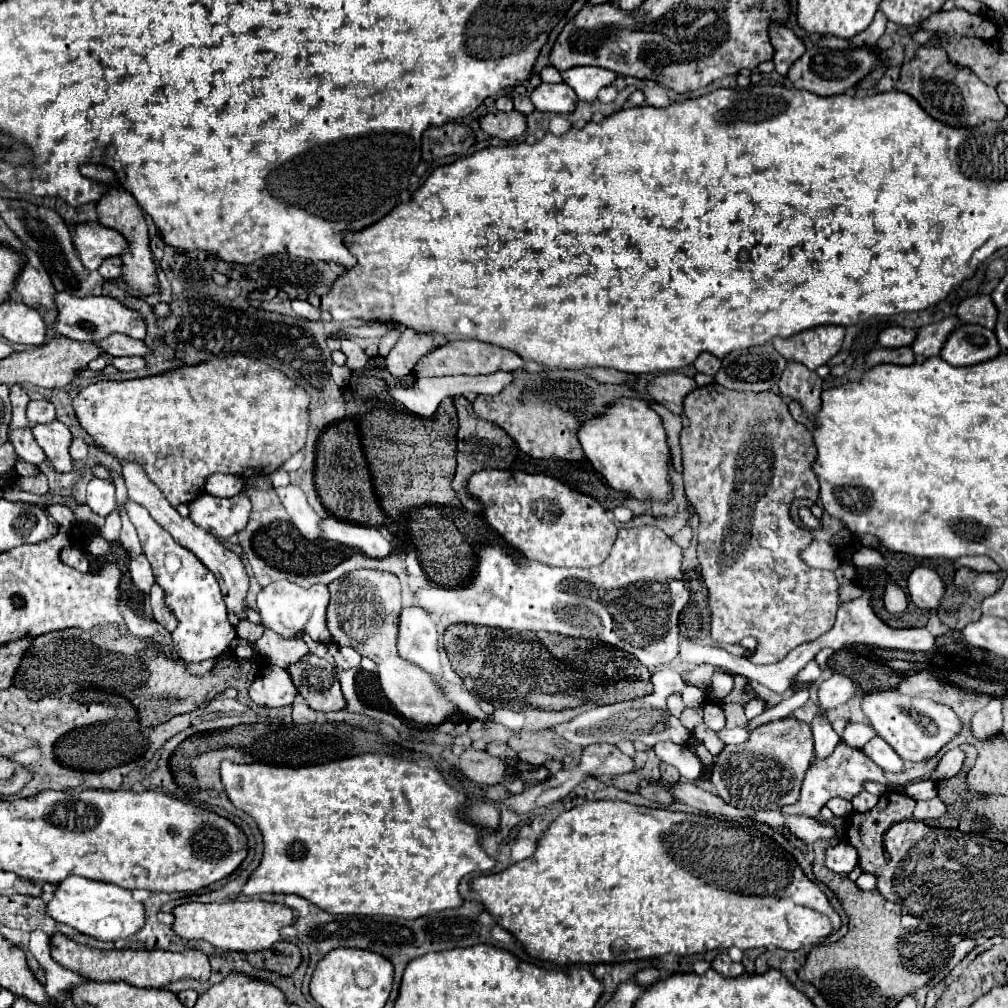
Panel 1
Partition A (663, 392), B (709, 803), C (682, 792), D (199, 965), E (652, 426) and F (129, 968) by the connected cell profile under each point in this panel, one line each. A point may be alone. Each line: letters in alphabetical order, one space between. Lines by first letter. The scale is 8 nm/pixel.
A
B C
D F
E

